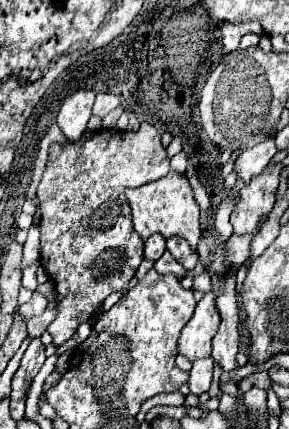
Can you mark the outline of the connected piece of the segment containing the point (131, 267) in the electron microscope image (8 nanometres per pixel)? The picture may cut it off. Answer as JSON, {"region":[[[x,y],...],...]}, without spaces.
{"region":[[[147,122],[141,124],[137,132],[101,128],[95,130],[93,134],[87,134],[83,144],[75,142],[67,142],[65,146],[51,144],[47,168],[37,186],[37,198],[41,202],[41,222],[39,222],[41,264],[47,270],[49,278],[55,282],[59,294],[57,316],[49,324],[49,334],[53,336],[55,346],[61,346],[65,340],[69,340],[77,332],[79,324],[89,320],[93,310],[109,294],[121,290],[135,276],[137,266],[143,260],[143,240],[133,230],[131,208],[125,198],[125,188],[143,186],[151,180],[163,178],[167,172],[169,158],[165,148],[161,146],[161,134]]]}

